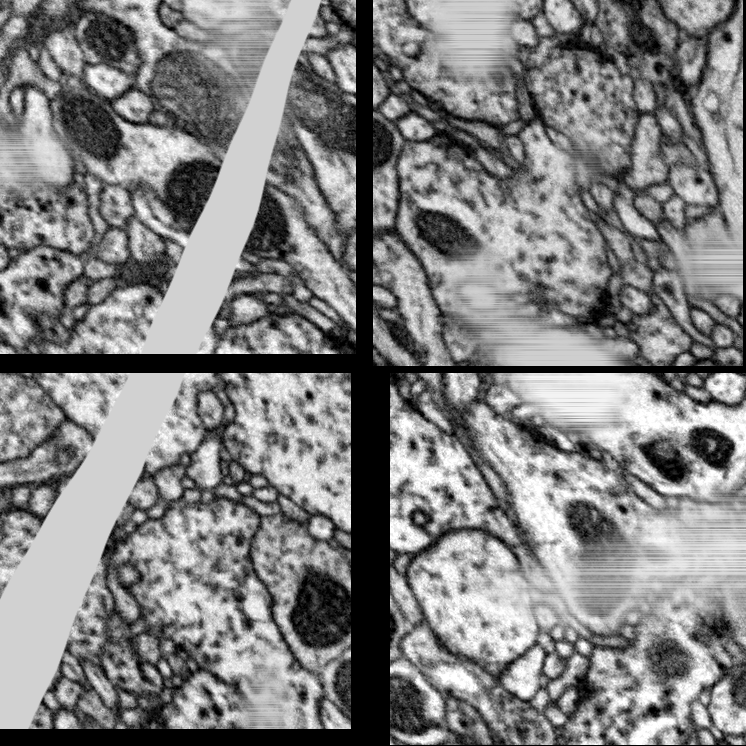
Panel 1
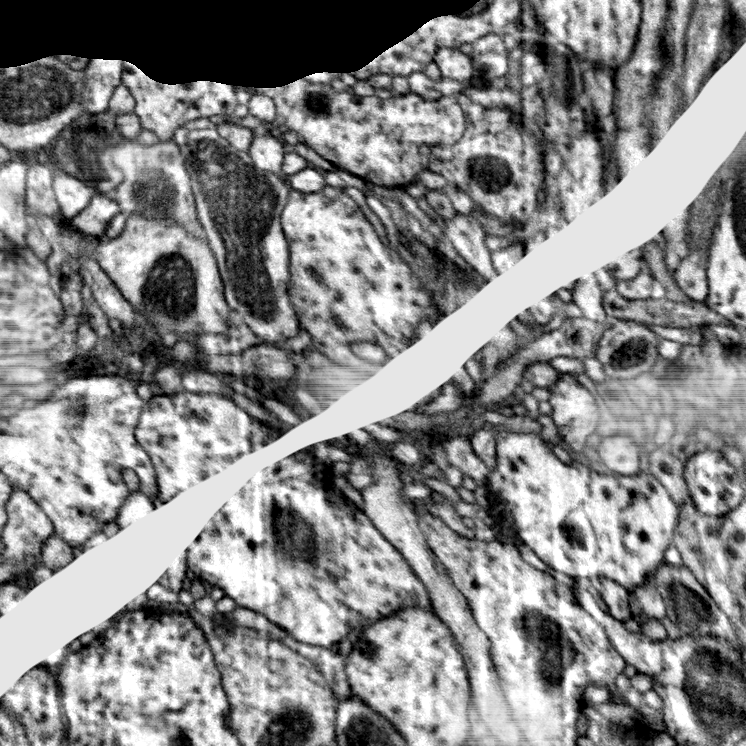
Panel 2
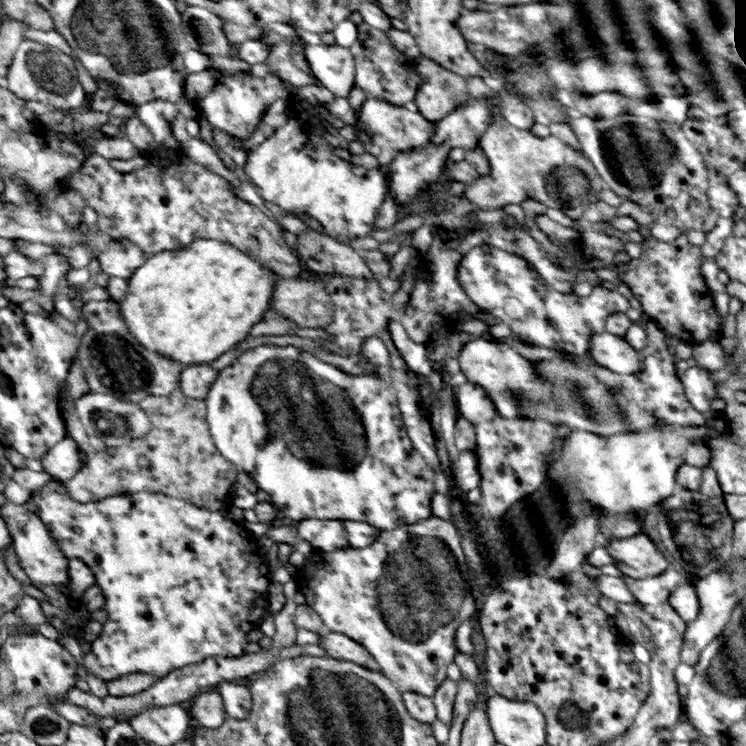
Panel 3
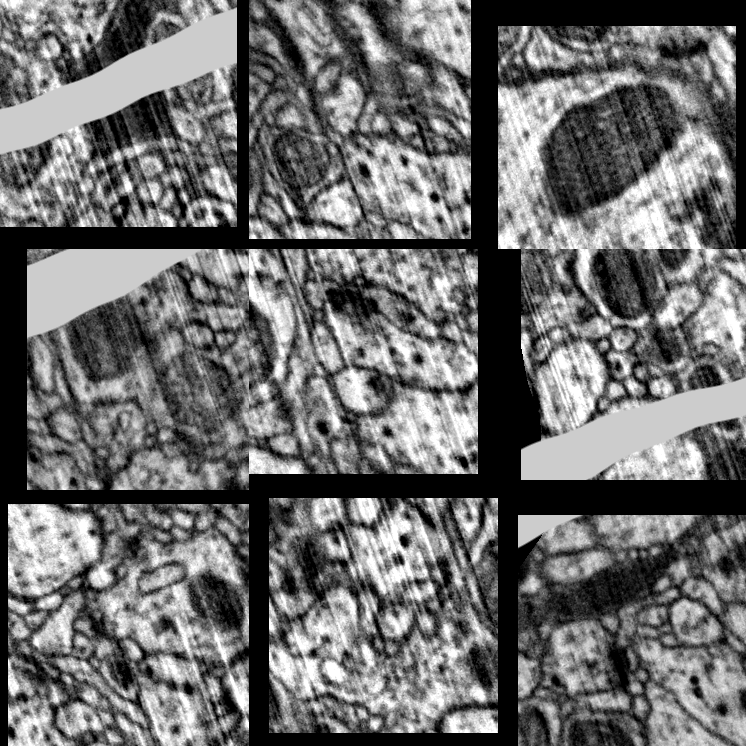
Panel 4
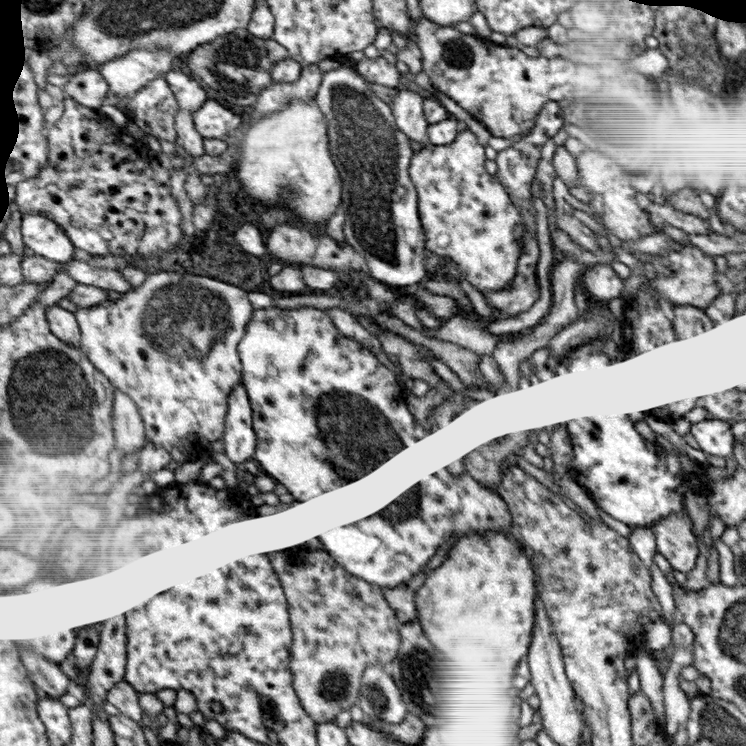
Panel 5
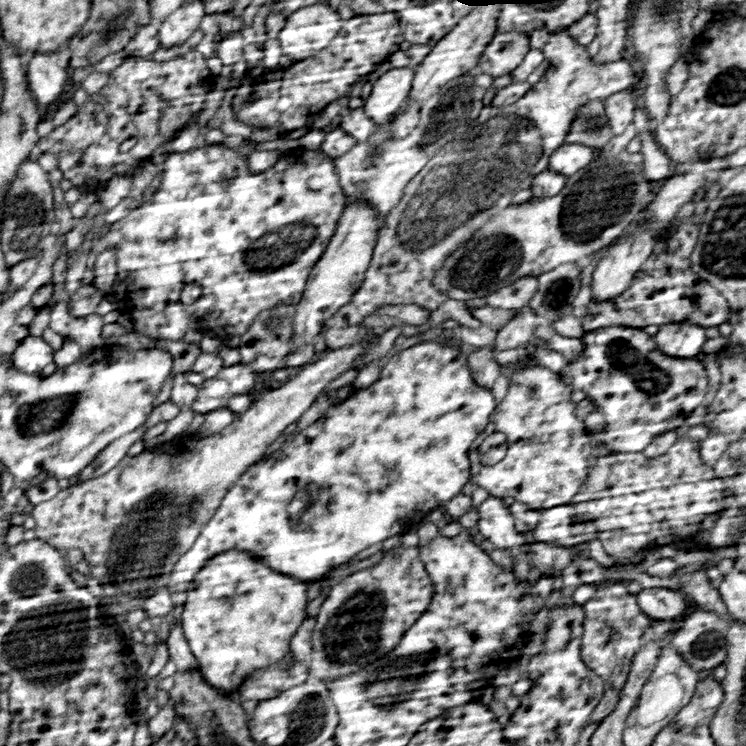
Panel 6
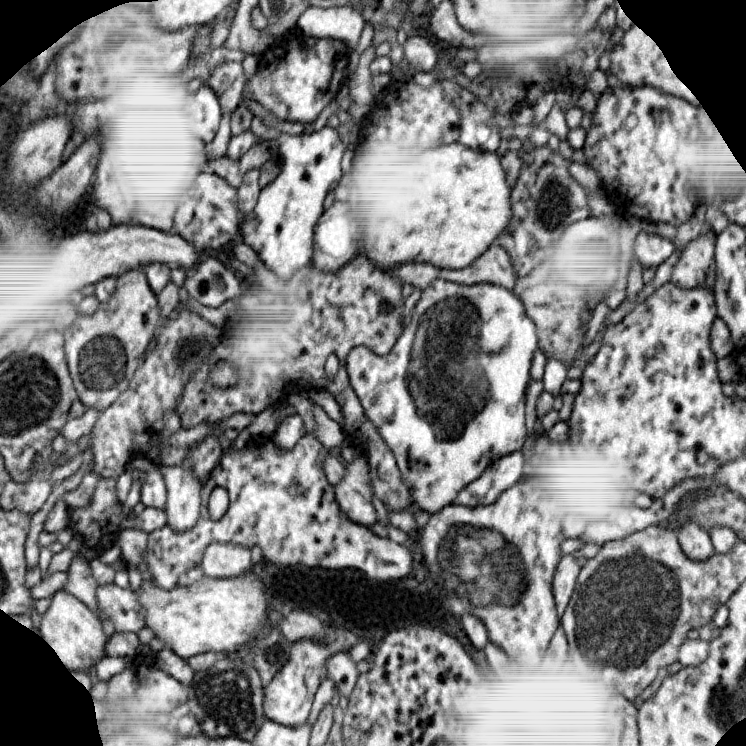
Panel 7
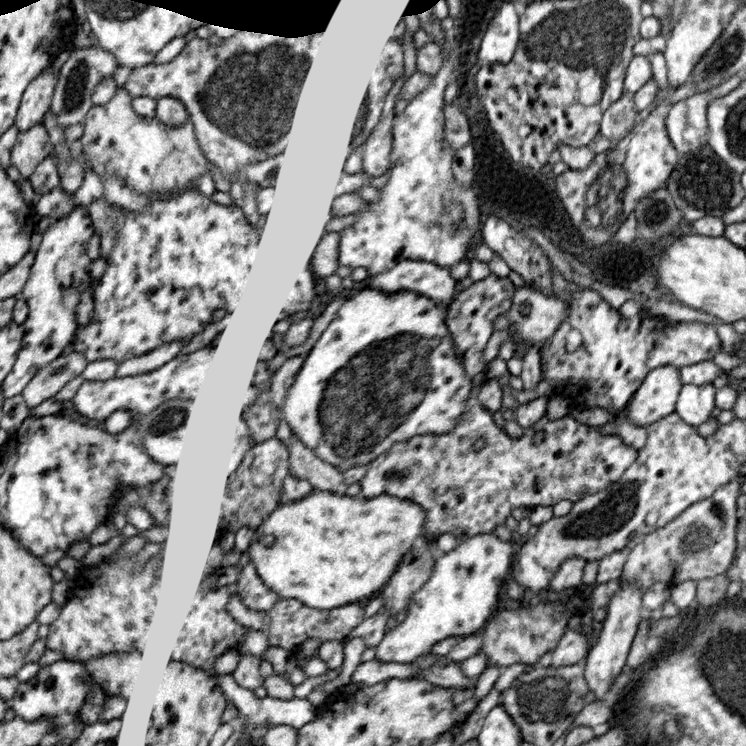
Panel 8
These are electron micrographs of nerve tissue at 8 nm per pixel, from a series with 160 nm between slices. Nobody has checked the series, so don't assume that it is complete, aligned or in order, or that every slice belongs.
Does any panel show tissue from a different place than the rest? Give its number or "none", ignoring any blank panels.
none

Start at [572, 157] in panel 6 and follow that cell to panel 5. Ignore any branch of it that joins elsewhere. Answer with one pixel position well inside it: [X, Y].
[192, 97]

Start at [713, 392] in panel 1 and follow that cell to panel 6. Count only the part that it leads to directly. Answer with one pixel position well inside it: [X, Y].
[33, 355]

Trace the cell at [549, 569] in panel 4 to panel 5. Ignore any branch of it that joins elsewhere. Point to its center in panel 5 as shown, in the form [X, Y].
[379, 70]

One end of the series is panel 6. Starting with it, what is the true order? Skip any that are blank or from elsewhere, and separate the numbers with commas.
6, 1, 2, 5, 3, 7, 8, 4

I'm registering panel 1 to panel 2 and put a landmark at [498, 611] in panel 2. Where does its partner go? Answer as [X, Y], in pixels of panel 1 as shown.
[561, 513]

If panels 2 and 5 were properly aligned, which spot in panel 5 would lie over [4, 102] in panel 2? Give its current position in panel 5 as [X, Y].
[143, 8]

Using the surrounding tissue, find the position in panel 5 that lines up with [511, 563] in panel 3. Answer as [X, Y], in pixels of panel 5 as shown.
[204, 234]

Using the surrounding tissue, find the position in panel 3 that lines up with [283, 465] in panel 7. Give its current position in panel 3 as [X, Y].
[501, 383]

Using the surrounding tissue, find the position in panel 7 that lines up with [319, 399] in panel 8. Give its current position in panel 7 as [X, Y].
[495, 346]

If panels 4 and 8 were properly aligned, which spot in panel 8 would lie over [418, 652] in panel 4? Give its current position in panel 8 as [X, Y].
[475, 445]

